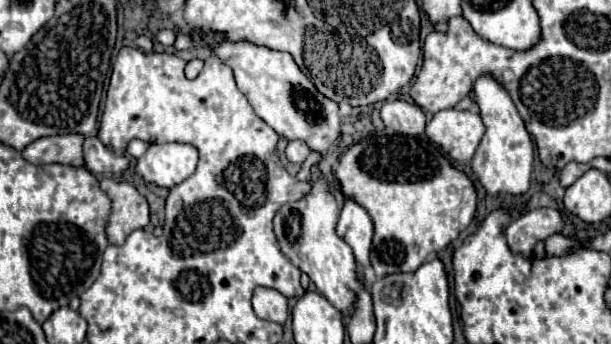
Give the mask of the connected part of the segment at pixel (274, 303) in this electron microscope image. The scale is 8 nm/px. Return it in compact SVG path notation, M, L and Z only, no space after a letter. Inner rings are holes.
M257 287L255 293L253 293L253 309L255 309L255 315L259 319L273 321L273 323L279 323L279 325L283 325L289 317L287 299L275 289Z

